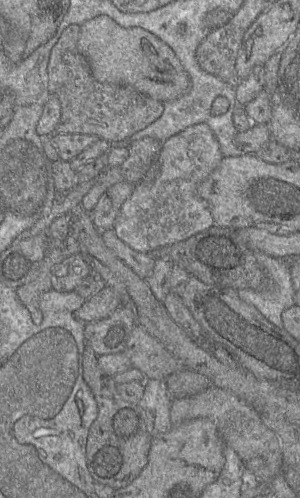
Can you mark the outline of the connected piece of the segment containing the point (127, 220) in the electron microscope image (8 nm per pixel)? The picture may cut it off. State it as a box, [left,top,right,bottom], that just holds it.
[113,123,223,253]

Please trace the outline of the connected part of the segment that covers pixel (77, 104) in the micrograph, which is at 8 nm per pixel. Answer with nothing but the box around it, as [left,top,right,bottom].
[48,25,164,143]

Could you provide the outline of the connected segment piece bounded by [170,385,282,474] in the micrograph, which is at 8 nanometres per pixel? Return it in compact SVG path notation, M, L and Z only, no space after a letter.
M210 385L197 394L173 399L170 409L172 427L196 418L207 418L214 422L225 446L232 448L244 464L254 457L262 457L273 474L281 473L282 448L279 437L263 423L260 414L253 406L233 393Z

